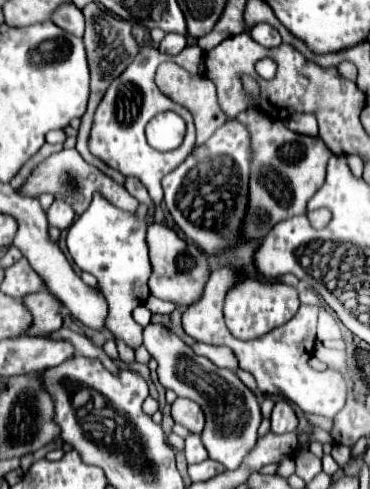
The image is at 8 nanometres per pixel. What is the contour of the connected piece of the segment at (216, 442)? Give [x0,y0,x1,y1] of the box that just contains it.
[144,324,262,470]

